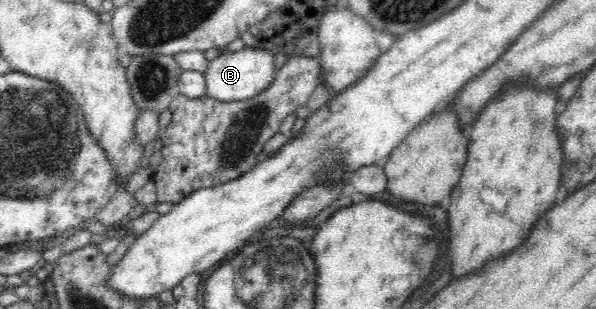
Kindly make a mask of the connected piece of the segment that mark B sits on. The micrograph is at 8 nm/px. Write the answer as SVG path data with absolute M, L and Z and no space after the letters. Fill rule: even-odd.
M226 48L216 59L209 61L202 72L205 80L204 95L223 103L244 100L261 93L272 82L275 73L273 55L269 55L267 51Z

